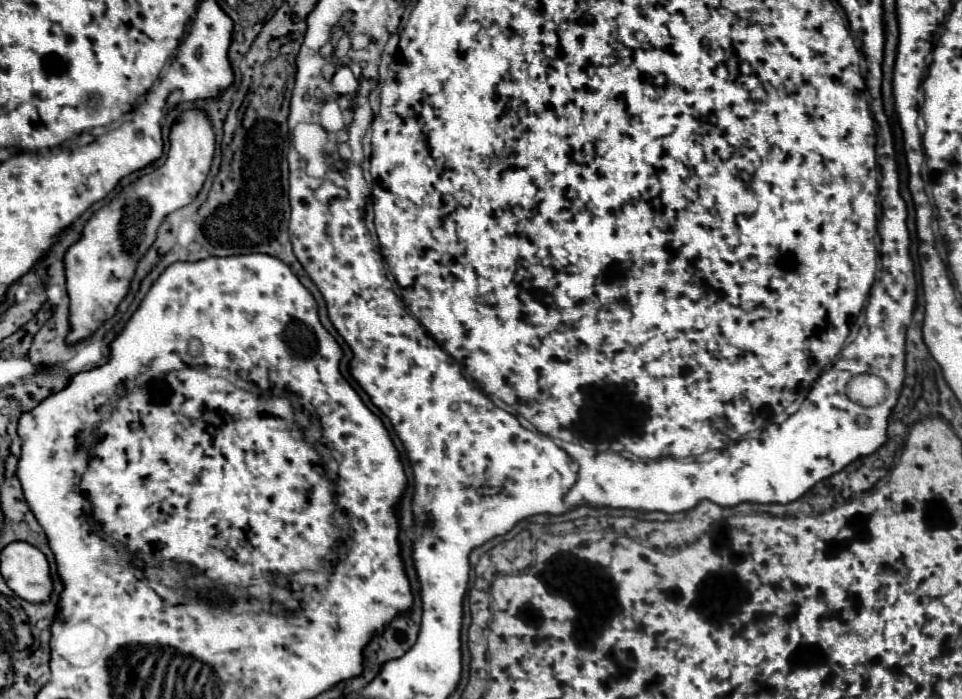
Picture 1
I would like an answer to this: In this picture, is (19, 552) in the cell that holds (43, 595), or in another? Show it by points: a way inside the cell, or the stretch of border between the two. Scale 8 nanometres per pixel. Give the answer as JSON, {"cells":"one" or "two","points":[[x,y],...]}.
{"cells":"one","points":[[47,589]]}

